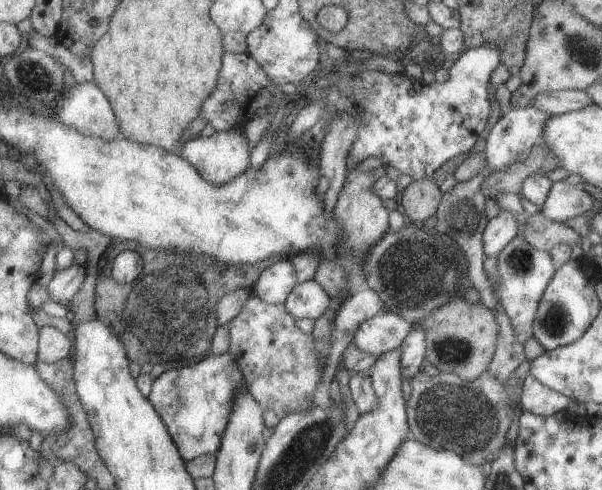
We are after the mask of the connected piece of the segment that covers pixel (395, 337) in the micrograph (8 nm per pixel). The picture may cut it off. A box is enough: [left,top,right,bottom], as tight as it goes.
[355,311,414,357]

